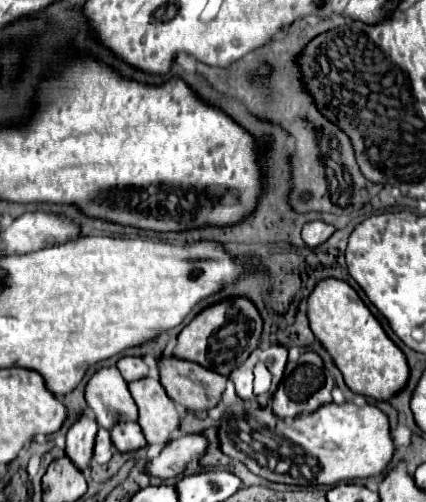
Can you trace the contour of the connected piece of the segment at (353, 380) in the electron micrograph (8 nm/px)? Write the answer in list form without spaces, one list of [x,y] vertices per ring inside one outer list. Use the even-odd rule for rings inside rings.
[[[340,279],[318,281],[308,297],[306,315],[314,337],[332,355],[344,375],[346,385],[360,395],[372,399],[390,399],[408,381],[408,363],[404,353],[388,339],[382,325],[362,303],[358,293]]]

